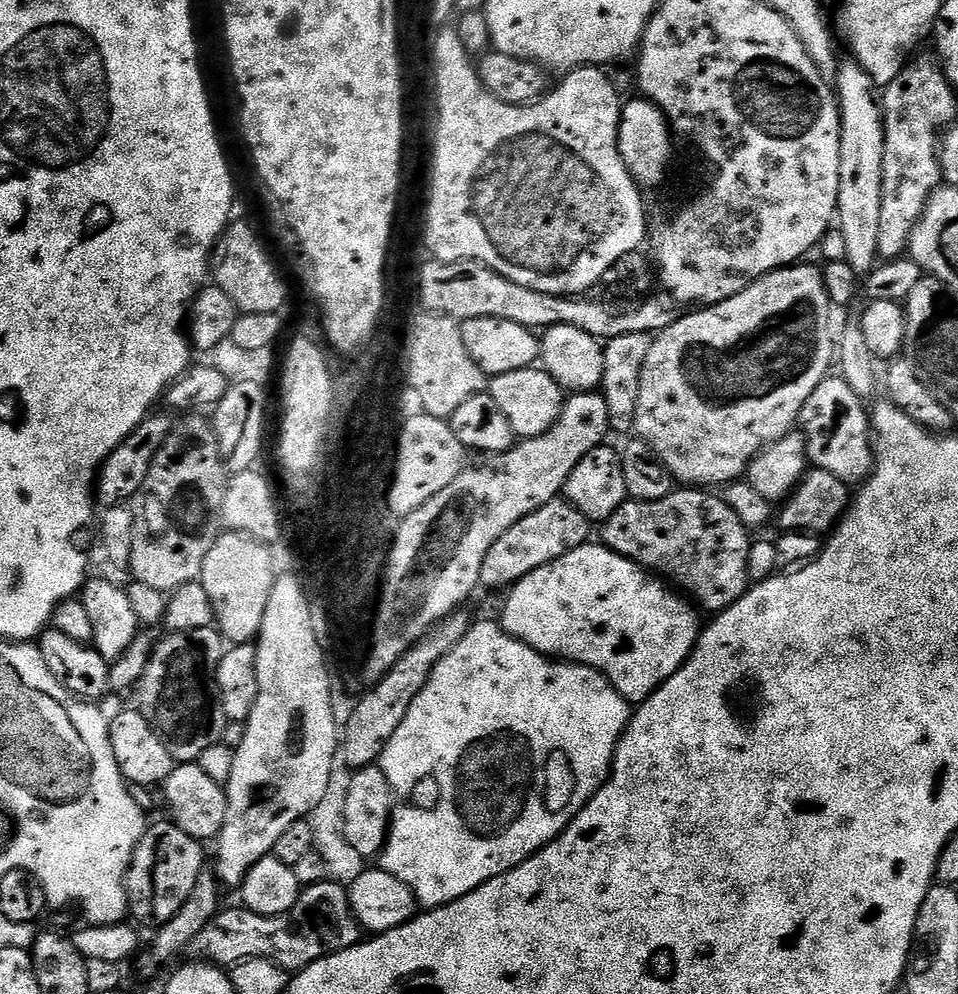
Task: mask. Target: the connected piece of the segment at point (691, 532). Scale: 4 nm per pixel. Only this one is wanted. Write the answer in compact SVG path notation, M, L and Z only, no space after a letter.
M680 486L666 498L654 502L629 498L622 506L618 506L618 510L614 510L614 514L610 514L608 520L603 521L602 543L611 552L625 556L649 573L667 578L677 589L685 588L680 590L687 593L705 613L719 614L734 606L734 602L743 599L748 592L748 559L754 540L748 537L751 536L750 529L738 518L738 514L734 514L734 510L730 510L723 495L716 493L715 496L712 492L715 491L700 486Z

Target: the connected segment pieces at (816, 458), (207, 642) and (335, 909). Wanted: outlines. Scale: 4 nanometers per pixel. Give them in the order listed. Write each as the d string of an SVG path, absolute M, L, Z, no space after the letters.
M829 378L823 380L806 398L806 406L800 411L799 427L804 433L804 438L808 442L808 458L815 467L826 470L834 474L842 483L849 486L863 485L864 481L872 475L874 467L874 433L872 431L872 422L869 409L865 401L851 389L851 386L843 378Z
M212 626L165 637L161 644L155 645L140 679L138 708L163 738L173 761L196 762L204 751L210 750L210 746L221 743L229 723L218 690L218 666L224 657L226 644Z
M335 882L307 885L300 893L300 903L290 914L282 916L254 914L243 906L227 908L217 912L202 934L187 947L189 953L196 955L193 957L225 970L243 960L271 960L285 972L295 974L323 956L353 948L362 940L362 929L352 909L348 888Z

